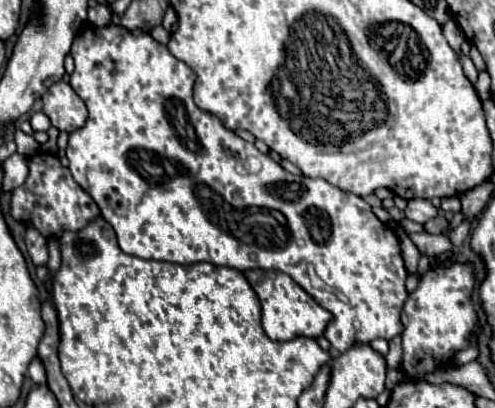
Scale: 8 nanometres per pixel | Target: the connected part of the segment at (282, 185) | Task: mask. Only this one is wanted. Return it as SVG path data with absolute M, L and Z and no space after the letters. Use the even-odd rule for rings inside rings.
M109 23L107 27L85 27L73 39L73 45L71 45L69 55L75 61L75 71L69 77L69 85L85 101L85 105L89 109L89 119L87 119L85 127L69 133L69 145L67 145L69 171L71 171L73 179L99 205L103 219L107 223L111 223L111 227L115 229L117 239L119 239L119 247L125 253L135 255L135 257L141 257L141 259L169 261L169 263L179 263L179 265L191 265L191 263L199 263L199 261L211 261L215 265L227 265L227 267L233 267L237 271L247 271L247 269L275 269L275 271L287 273L323 309L327 309L333 315L333 319L325 327L323 337L331 343L331 349L337 351L337 353L347 351L355 343L365 343L367 345L367 343L371 343L373 339L379 339L379 337L391 341L395 335L401 335L403 333L403 323L401 323L399 315L401 315L403 303L407 301L407 289L405 289L407 271L405 271L405 265L403 265L403 257L401 257L401 249L399 249L399 239L397 239L397 235L385 223L381 223L373 215L371 207L361 197L357 197L353 193L345 193L345 191L333 187L331 183L327 183L325 179L297 177L297 175L287 173L277 161L273 161L271 157L263 155L253 143L243 141L235 131L227 129L217 115L199 109L195 105L195 101L193 101L195 73L183 61L175 59L169 53L169 49L165 45L157 43L149 33L133 35L123 25L115 25L115 23ZM253 159L259 161L259 169L249 167L249 163ZM323 285L327 285L333 291L319 289Z

